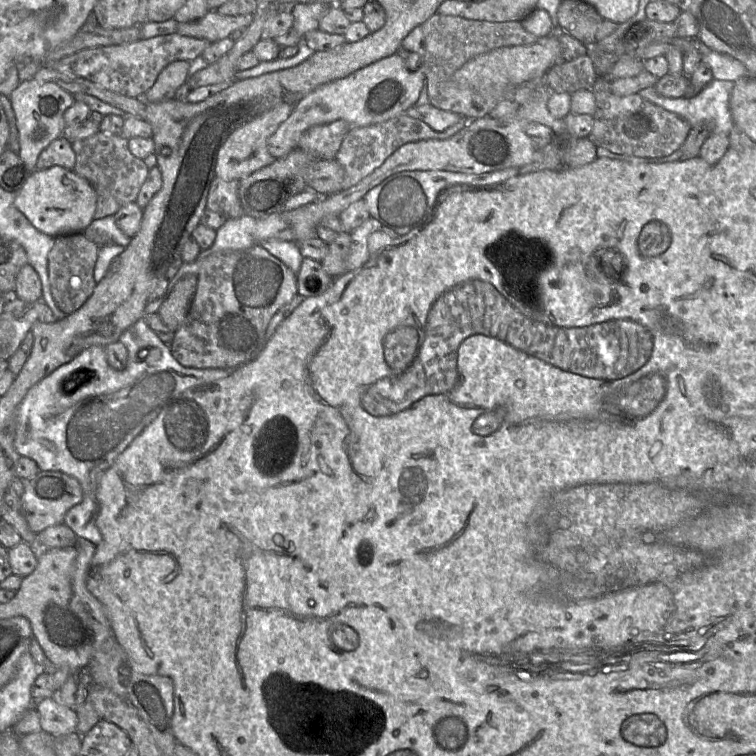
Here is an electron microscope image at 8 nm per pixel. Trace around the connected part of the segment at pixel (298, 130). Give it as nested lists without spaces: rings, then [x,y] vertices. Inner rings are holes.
[[[394,53],[375,61],[355,72],[323,84],[299,100],[289,117],[269,137],[267,149],[276,159],[283,158],[297,149],[300,136],[315,125],[345,120],[351,128],[365,127],[400,116],[414,106],[420,96],[425,74],[423,59],[420,67],[409,70],[404,59]]]

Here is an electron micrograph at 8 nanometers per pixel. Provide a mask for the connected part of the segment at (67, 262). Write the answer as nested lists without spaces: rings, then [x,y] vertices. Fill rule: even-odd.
[[[70,233],[54,237],[55,242],[48,254],[48,278],[51,294],[57,306],[67,315],[78,310],[91,296],[96,286],[94,270],[99,246],[88,240],[82,233]]]

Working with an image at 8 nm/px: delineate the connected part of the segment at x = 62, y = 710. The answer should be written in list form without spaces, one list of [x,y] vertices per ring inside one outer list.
[[[45,698],[34,703],[38,712],[41,730],[53,737],[76,732],[78,718],[75,711],[58,704],[54,698]]]

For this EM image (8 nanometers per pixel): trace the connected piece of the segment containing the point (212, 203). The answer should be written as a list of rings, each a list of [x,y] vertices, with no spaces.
[[[216,176],[209,188],[207,209],[226,219],[241,217],[243,210],[238,198],[238,181],[225,181]]]

